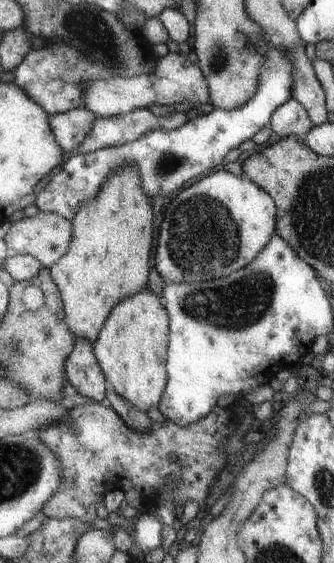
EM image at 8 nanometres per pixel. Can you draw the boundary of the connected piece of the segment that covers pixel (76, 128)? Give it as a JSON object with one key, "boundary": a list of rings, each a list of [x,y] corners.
{"boundary":[[[74,108],[71,112],[52,115],[51,124],[60,146],[71,155],[78,152],[78,146],[94,130],[98,118],[92,110]]]}

